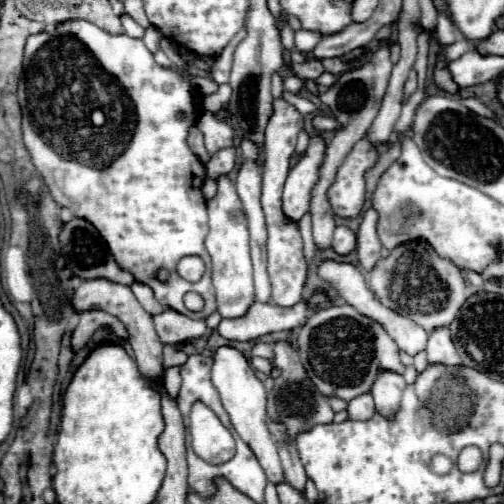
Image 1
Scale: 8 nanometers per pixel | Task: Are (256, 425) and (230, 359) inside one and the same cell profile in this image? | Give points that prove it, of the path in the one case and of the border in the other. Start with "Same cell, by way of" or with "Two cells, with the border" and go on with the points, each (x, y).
Same cell, by way of (239, 393)

